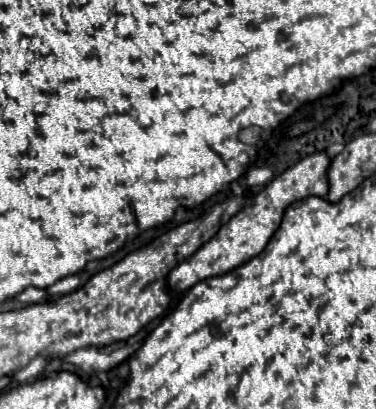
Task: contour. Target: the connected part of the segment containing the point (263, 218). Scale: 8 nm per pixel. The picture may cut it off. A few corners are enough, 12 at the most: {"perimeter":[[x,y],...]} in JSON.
{"perimeter":[[324,153],[256,193],[168,273],[172,293],[262,253],[284,209],[326,197]]}

